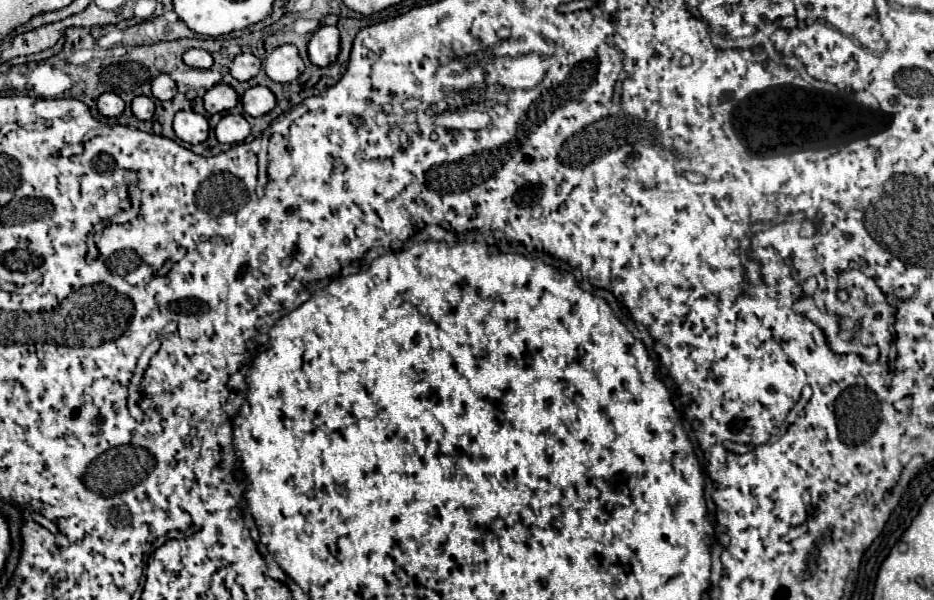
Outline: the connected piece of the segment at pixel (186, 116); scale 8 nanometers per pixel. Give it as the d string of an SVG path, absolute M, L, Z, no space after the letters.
M177 112L173 120L173 128L179 140L187 144L199 144L207 140L209 134L209 124L205 116L197 112Z

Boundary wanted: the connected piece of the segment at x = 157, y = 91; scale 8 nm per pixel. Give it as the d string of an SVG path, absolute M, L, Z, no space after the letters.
M159 74L159 76L153 80L151 88L153 88L153 96L159 98L159 100L171 100L171 98L175 96L175 92L177 92L175 82L173 82L167 74Z

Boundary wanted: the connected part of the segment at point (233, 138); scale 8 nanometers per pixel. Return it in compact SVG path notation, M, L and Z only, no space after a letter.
M225 114L215 126L217 140L223 144L239 144L249 136L249 122L241 114Z

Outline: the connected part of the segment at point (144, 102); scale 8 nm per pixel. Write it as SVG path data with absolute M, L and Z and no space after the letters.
M137 96L131 104L131 112L137 120L151 120L151 116L155 112L155 104L147 96Z

